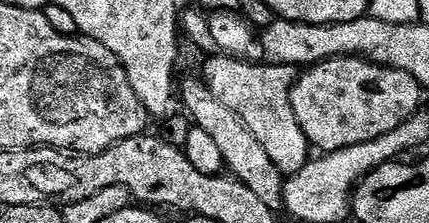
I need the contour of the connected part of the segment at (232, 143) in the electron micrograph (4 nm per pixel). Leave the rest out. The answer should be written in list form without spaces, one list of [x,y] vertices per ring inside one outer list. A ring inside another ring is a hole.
[[[201,77],[186,78],[183,82],[181,79],[180,102],[181,98],[181,109],[188,115],[191,123],[204,128],[204,132],[208,132],[208,136],[212,136],[212,140],[219,146],[220,153],[226,161],[226,170],[245,186],[252,188],[252,192],[256,192],[256,196],[260,196],[264,204],[277,207],[282,200],[284,176],[276,168],[276,164],[272,164],[272,156],[264,152],[260,140],[256,140],[252,132],[248,132],[244,120],[240,120],[240,116],[236,116],[232,108],[224,108],[224,104],[220,104],[220,100],[212,96],[212,92]]]

